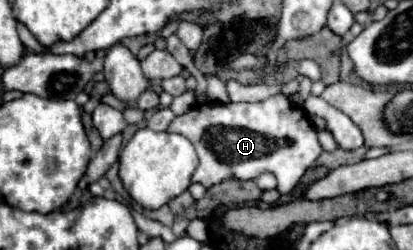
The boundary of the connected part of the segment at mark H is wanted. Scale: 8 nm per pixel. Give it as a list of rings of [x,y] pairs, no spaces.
[[[274,95],[260,103],[230,103],[226,107],[218,103],[194,105],[176,117],[168,131],[184,135],[194,145],[200,165],[192,181],[204,187],[226,179],[256,179],[262,173],[272,173],[278,179],[278,191],[284,195],[298,185],[306,169],[310,169],[322,153],[318,131],[304,111],[294,107],[284,95]]]

